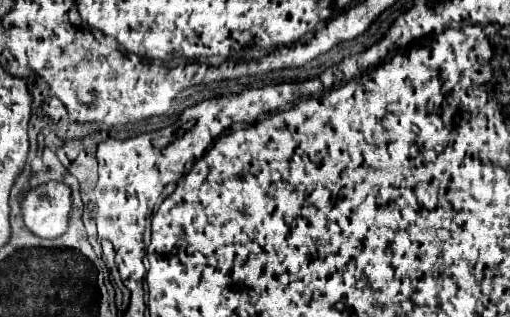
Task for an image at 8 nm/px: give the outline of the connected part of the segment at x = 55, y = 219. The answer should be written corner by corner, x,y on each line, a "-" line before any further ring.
63,182
41,184
25,192
21,202
25,226
39,238
59,238
65,234
71,206
71,190

